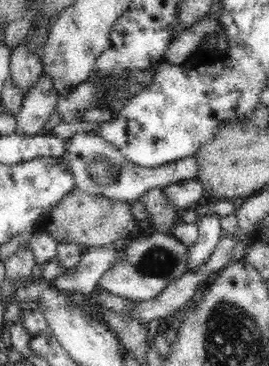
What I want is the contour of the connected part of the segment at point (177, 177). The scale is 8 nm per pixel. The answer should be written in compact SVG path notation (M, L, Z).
M73 135L71 139L63 140L67 146L67 161L74 175L75 187L89 195L100 195L117 202L137 202L139 197L157 187L166 188L172 183L196 179L199 169L199 162L194 155L161 167L139 167L131 163L117 146L99 135Z

